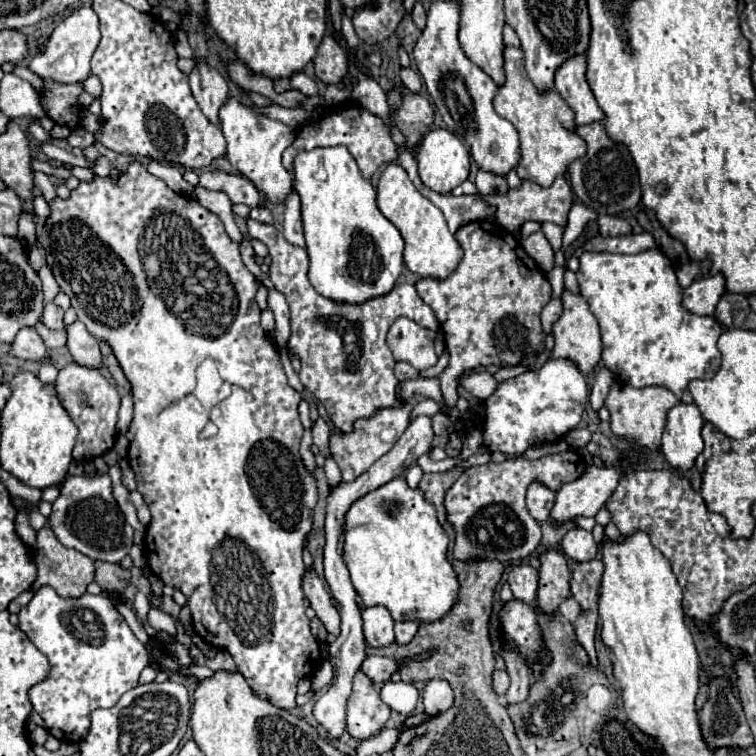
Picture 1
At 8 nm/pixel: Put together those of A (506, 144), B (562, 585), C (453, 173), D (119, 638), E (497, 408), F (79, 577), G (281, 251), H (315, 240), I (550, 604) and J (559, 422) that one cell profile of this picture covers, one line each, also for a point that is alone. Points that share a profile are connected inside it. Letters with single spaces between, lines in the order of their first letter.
A
B I
C
D
E J
F
G
H

